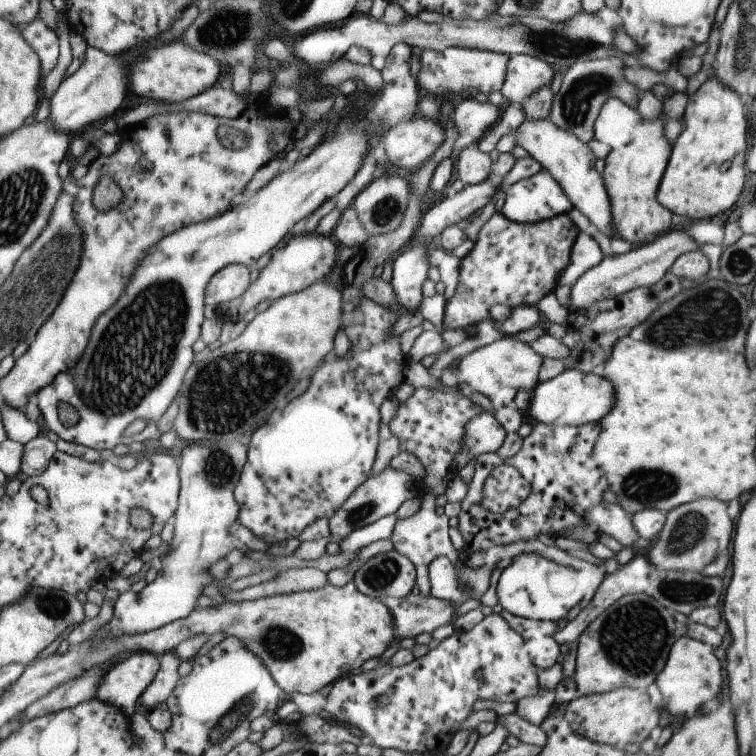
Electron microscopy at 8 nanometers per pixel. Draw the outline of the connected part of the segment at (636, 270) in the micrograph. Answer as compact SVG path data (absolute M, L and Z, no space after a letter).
M670 230L655 240L634 246L632 250L620 255L608 255L600 264L592 267L584 276L581 276L570 292L570 311L584 311L594 302L616 298L629 290L656 284L668 272L674 261L690 251L697 251L700 242L690 238L684 230Z

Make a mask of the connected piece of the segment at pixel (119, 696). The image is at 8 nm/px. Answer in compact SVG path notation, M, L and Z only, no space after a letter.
M152 652L125 656L106 672L96 697L112 706L120 706L130 718L138 712L141 694L160 670L160 657Z

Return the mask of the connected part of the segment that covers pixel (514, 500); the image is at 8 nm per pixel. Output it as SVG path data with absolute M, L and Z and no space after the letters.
M498 466L486 478L480 506L486 512L505 513L507 510L518 508L528 494L530 488L526 486L526 482L522 482L516 470L508 466Z

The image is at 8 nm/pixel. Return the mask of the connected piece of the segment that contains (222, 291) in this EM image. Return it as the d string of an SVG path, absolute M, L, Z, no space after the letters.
M234 263L222 268L212 276L206 288L206 296L210 296L217 306L242 296L250 282L251 268Z

